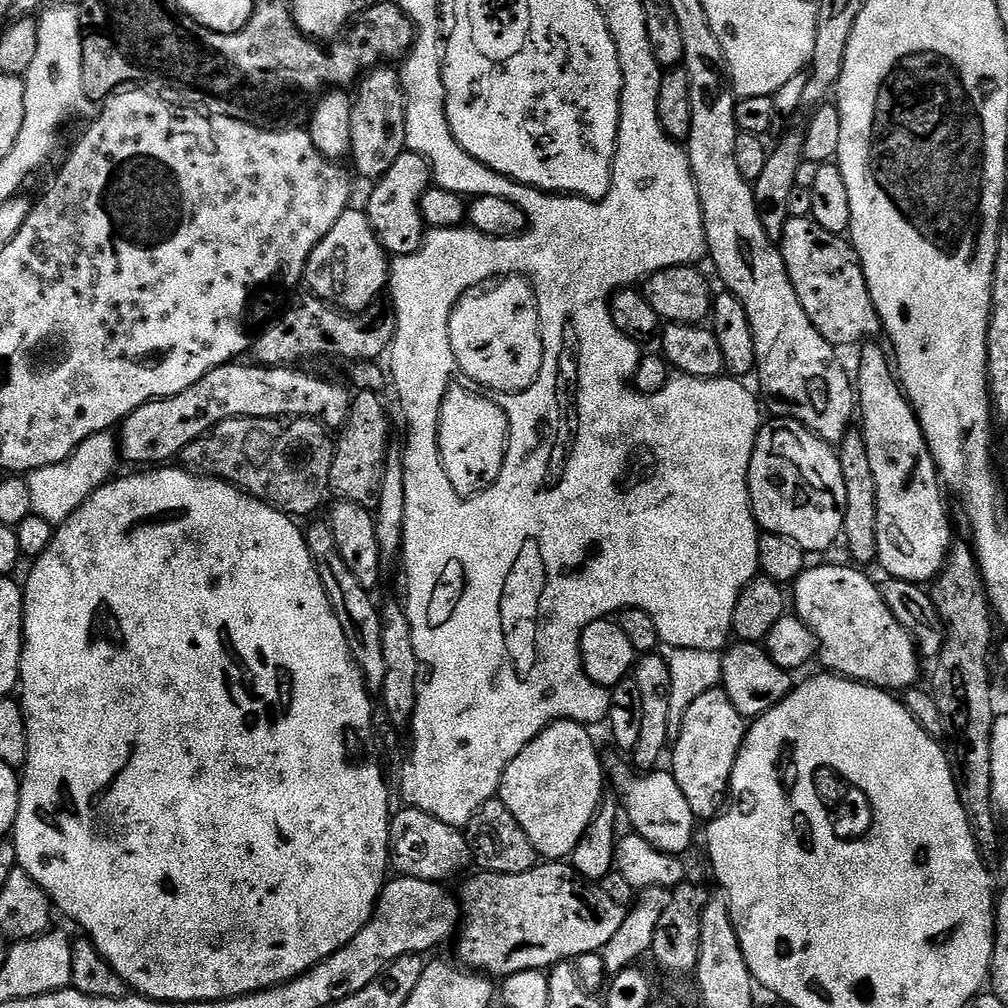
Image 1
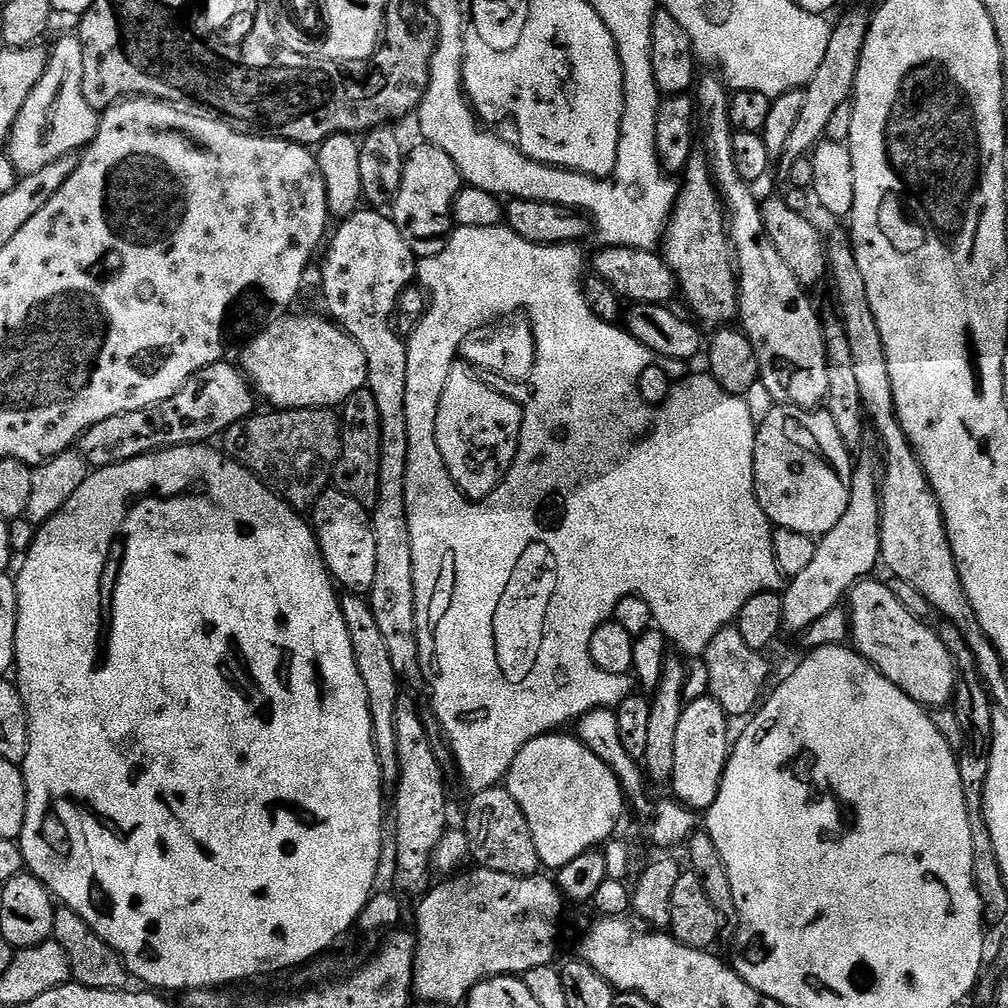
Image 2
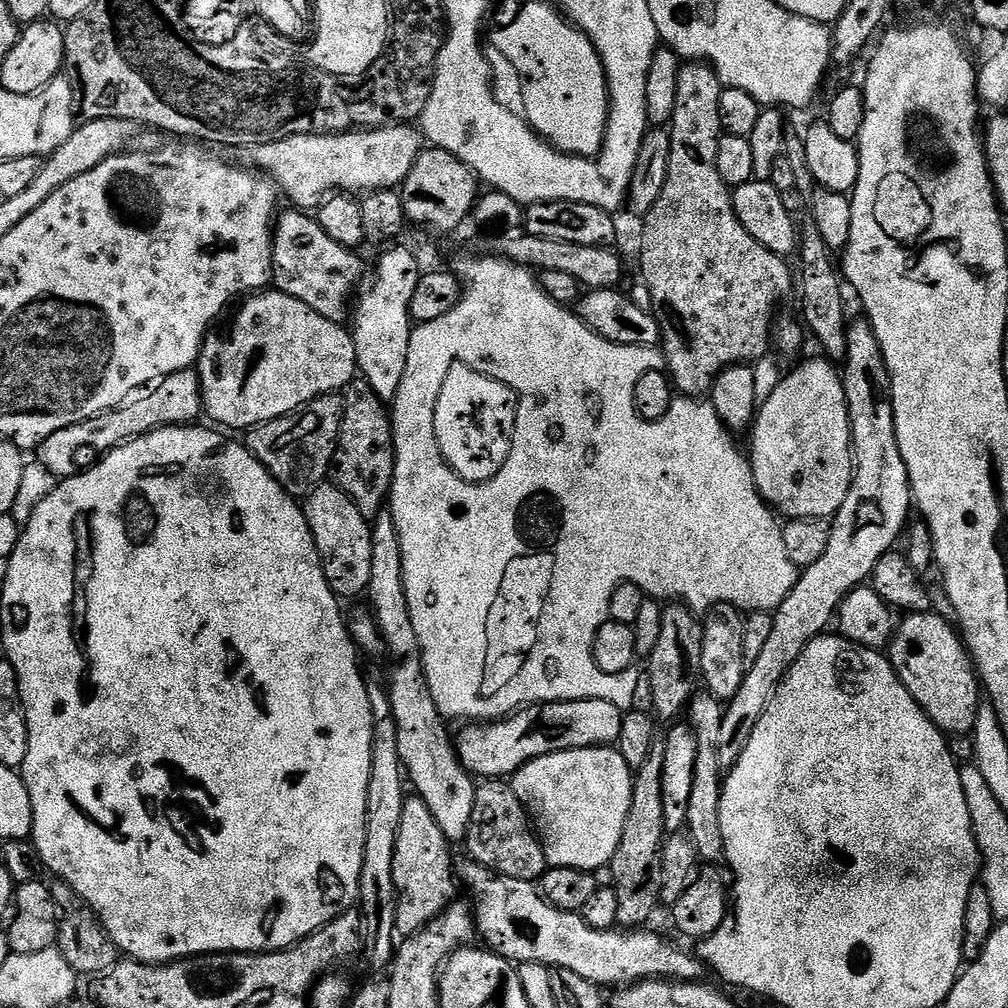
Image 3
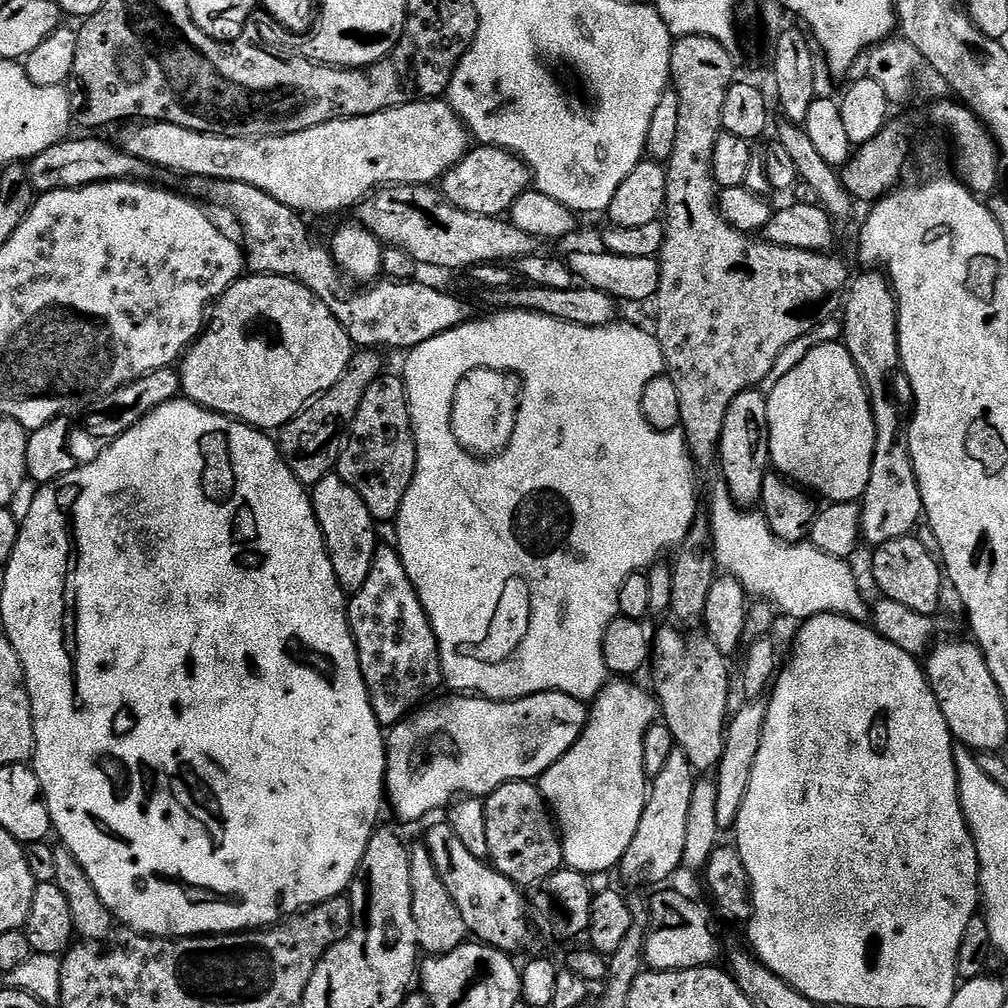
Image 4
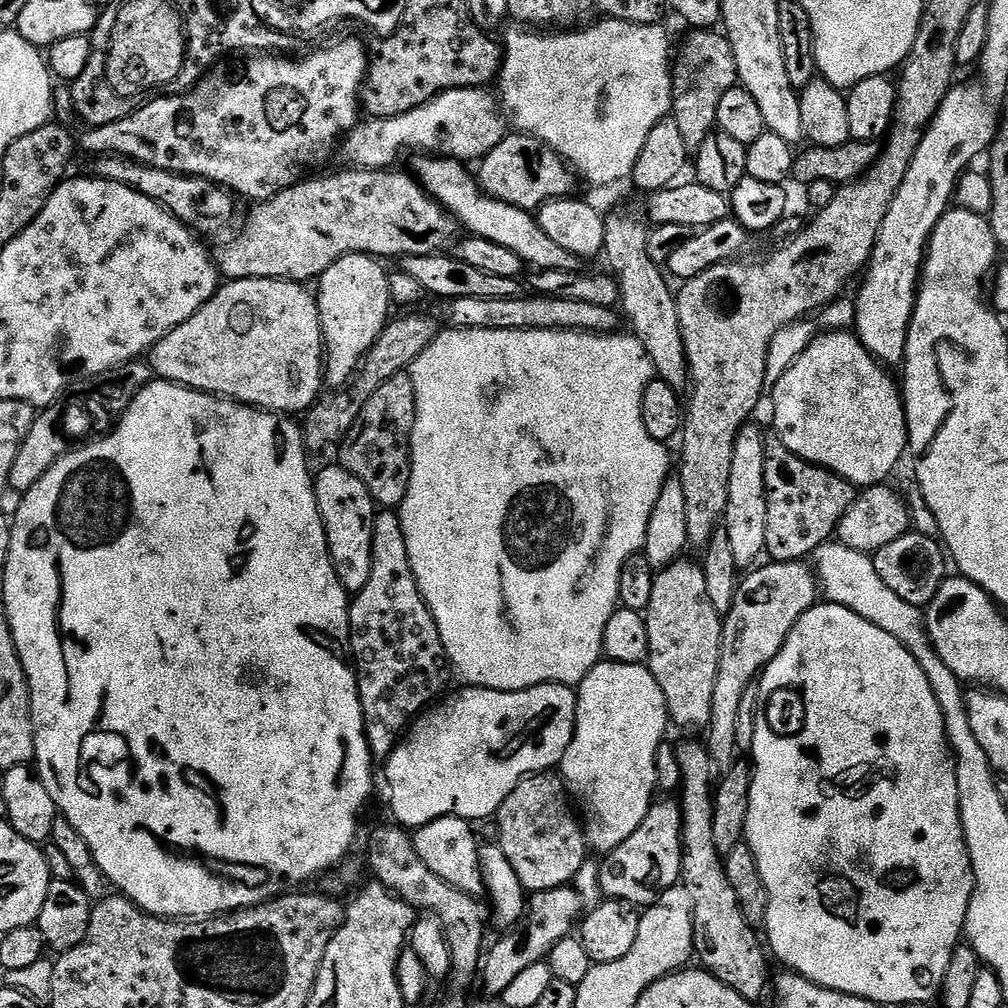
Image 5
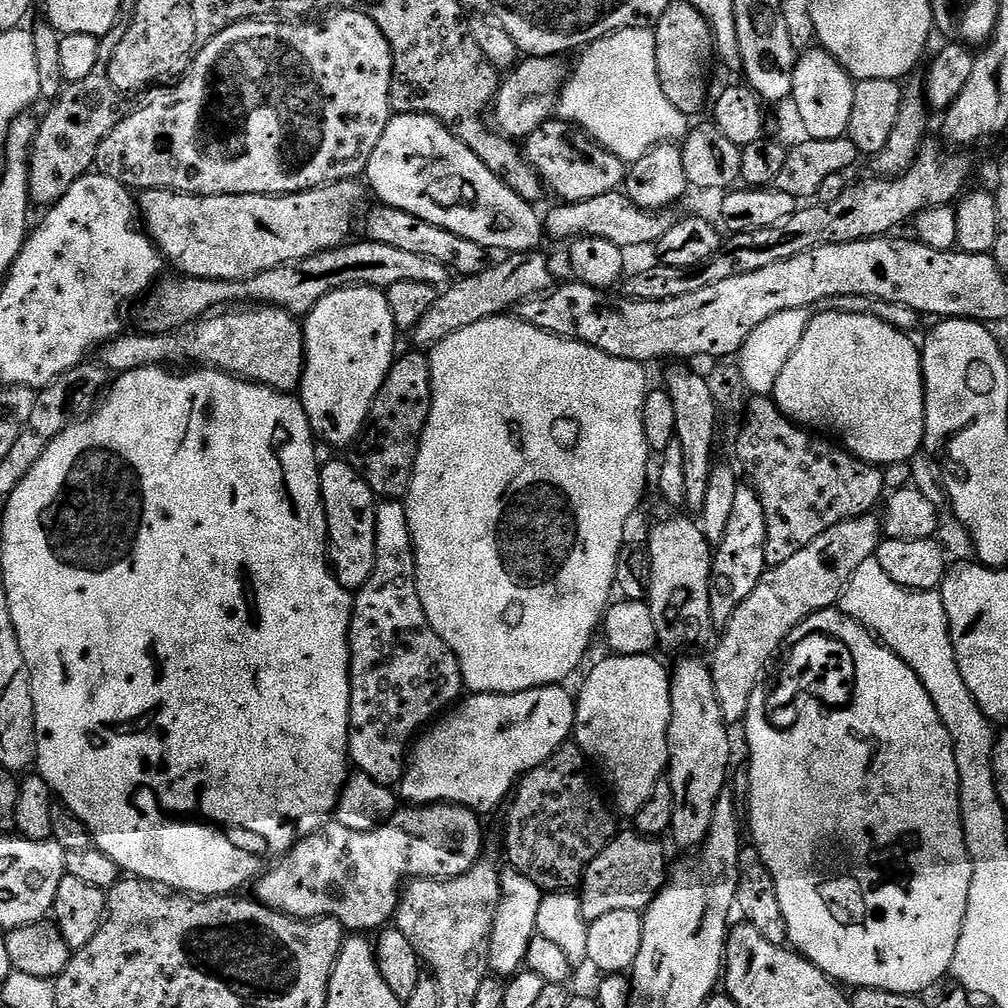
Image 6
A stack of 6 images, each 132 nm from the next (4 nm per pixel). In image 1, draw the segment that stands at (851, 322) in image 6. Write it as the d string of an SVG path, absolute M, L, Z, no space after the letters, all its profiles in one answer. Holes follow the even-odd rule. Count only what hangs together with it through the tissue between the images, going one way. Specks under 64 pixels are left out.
M772 418L761 423L760 433L750 458L748 493L752 499L752 513L764 532L790 538L805 553L824 552L841 539L846 514L846 482L842 482L842 466L837 449L820 440L804 424L787 418Z

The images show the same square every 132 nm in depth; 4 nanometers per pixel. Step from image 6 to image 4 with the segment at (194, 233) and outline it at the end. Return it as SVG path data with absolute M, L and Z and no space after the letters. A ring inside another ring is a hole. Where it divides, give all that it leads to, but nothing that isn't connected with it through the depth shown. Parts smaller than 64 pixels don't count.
M398 184L385 186L360 201L358 205L358 223L370 234L378 237L381 245L401 248L407 256L414 258L417 265L429 264L432 268L465 268L471 270L477 264L494 264L497 262L515 262L523 256L531 256L537 251L536 237L518 230L507 219L499 216L479 216L458 210L449 204L435 187L423 184Z

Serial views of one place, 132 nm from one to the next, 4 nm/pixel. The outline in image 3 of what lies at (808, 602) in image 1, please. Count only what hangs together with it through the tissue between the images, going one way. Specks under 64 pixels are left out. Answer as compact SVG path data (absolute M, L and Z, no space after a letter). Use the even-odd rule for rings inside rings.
M935 611L907 613L903 617L904 621L901 624L899 621L895 629L894 639L890 645L890 659L906 690L910 690L910 694L921 704L925 714L939 726L941 732L968 734L975 729L976 720L982 711L982 705L980 705L982 681L961 633L957 631L954 624L952 629L952 624L946 617L936 615Z

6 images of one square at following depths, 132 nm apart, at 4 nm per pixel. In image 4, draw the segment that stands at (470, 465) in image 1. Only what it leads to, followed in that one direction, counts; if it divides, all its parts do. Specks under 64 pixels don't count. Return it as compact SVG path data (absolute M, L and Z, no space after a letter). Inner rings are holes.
M476 368L467 372L457 386L452 403L454 438L477 458L491 458L510 442L520 409L522 385L515 375L496 372L492 368Z

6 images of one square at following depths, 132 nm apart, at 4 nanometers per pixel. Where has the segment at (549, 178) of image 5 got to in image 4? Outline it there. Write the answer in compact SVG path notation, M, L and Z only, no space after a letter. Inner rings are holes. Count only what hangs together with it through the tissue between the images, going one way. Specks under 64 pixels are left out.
M476 146L442 178L442 195L458 210L479 216L499 216L511 213L512 203L529 191L530 173L520 157L505 148ZM476 148L476 149L475 149Z

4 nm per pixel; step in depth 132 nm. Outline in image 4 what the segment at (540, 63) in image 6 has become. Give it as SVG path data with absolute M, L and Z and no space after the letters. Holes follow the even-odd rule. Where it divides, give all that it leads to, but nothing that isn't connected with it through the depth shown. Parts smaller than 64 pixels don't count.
M421 98L413 104L388 108L378 114L349 120L331 120L310 130L256 139L191 132L188 128L163 122L144 122L139 126L125 128L128 129L120 136L119 147L134 158L142 158L142 162L157 169L165 168L168 172L181 172L184 178L201 176L207 180L246 182L250 186L258 186L258 190L262 190L270 198L278 198L278 202L295 208L301 214L355 209L361 200L385 186L435 185L470 148L470 136L460 117L453 111L451 104L440 98Z

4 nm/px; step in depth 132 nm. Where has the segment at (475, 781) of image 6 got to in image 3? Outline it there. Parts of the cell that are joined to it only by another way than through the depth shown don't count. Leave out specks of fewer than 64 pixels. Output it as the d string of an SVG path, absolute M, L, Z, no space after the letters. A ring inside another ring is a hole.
M559 700L534 704L513 712L499 722L472 722L455 737L456 751L464 767L476 778L508 778L534 758L575 748L602 748L617 743L625 713L605 700Z

